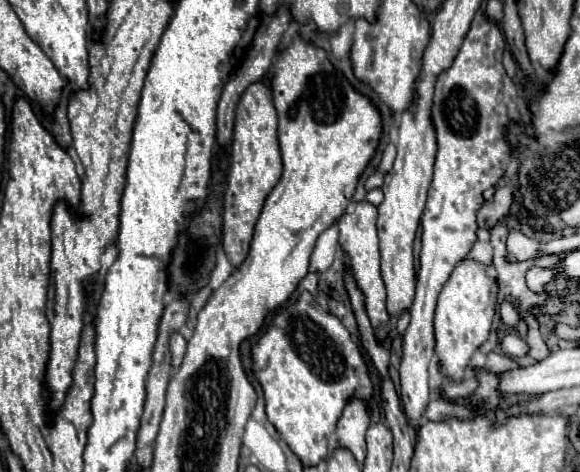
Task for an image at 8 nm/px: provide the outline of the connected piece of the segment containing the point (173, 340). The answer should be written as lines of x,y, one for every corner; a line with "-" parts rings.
171,333
169,337
169,349
173,353
173,369
177,369
185,357
185,349
187,349
187,341
183,339
181,333

